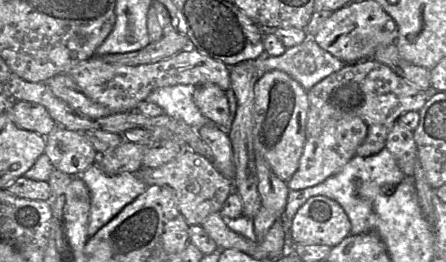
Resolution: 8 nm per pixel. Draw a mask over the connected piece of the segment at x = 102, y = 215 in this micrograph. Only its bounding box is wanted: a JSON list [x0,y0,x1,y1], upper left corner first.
[77,163,148,237]

